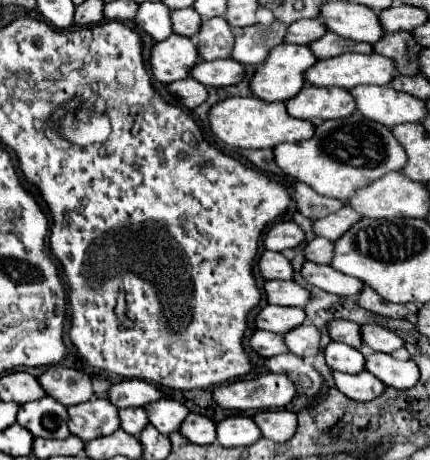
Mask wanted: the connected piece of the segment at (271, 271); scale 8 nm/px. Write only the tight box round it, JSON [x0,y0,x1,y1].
[258,250,292,280]

